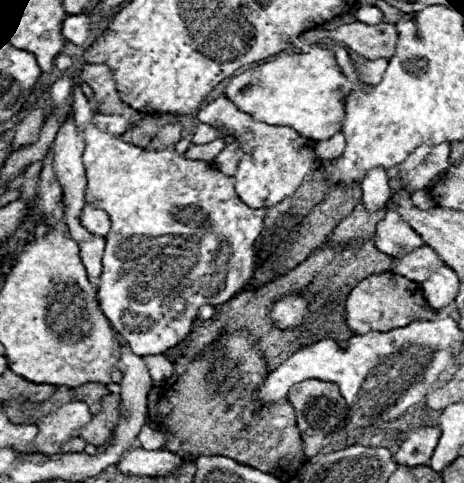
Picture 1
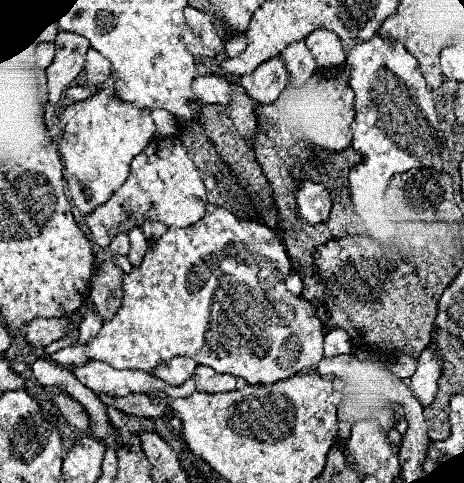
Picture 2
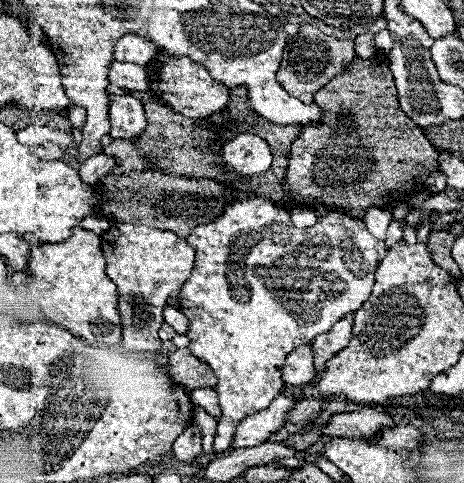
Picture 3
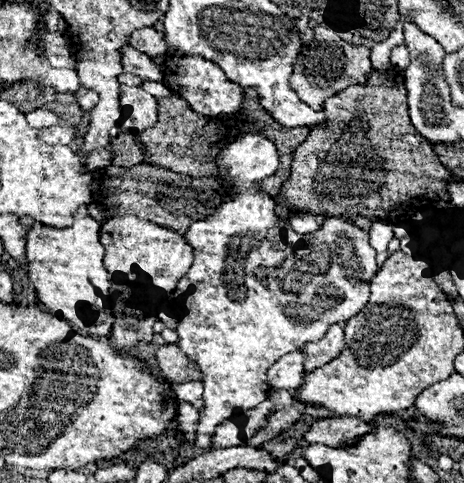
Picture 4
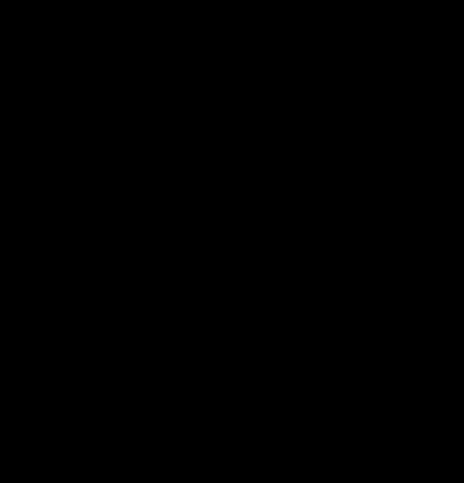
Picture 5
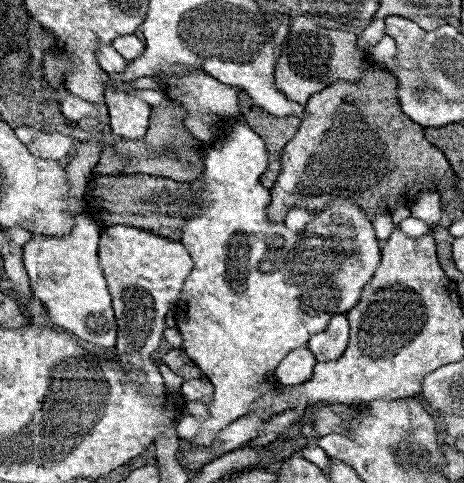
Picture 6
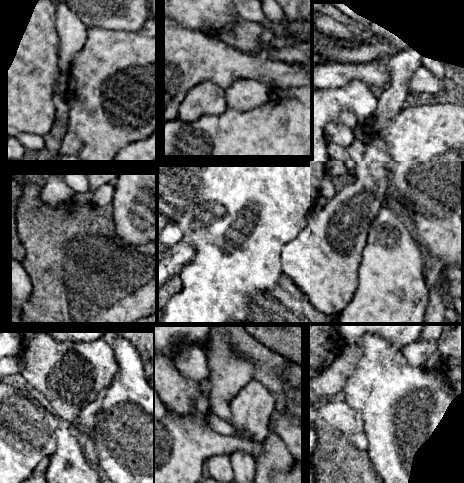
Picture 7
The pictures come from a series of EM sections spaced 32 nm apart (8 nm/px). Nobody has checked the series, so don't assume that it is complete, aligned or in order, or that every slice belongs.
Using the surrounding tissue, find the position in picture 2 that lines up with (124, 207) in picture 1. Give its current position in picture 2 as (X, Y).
(173, 339)

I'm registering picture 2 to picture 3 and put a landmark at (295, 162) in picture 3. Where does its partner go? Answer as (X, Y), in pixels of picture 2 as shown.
(333, 244)

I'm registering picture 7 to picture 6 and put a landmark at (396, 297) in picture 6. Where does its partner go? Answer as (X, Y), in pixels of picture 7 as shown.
(122, 112)

